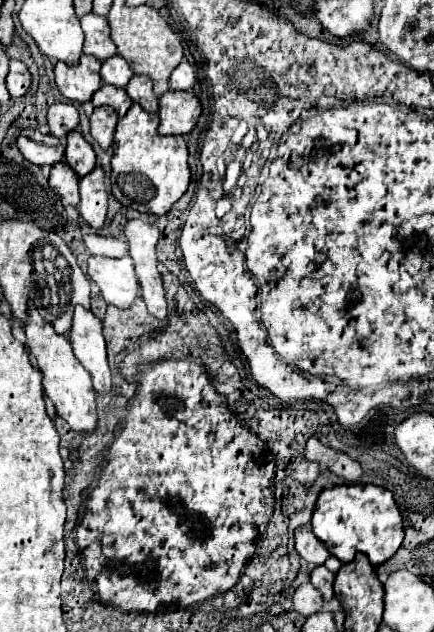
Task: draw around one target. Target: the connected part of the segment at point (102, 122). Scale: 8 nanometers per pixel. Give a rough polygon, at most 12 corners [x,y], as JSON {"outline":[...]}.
{"outline":[[94,108],[90,134],[102,150],[112,146],[118,114]]}

